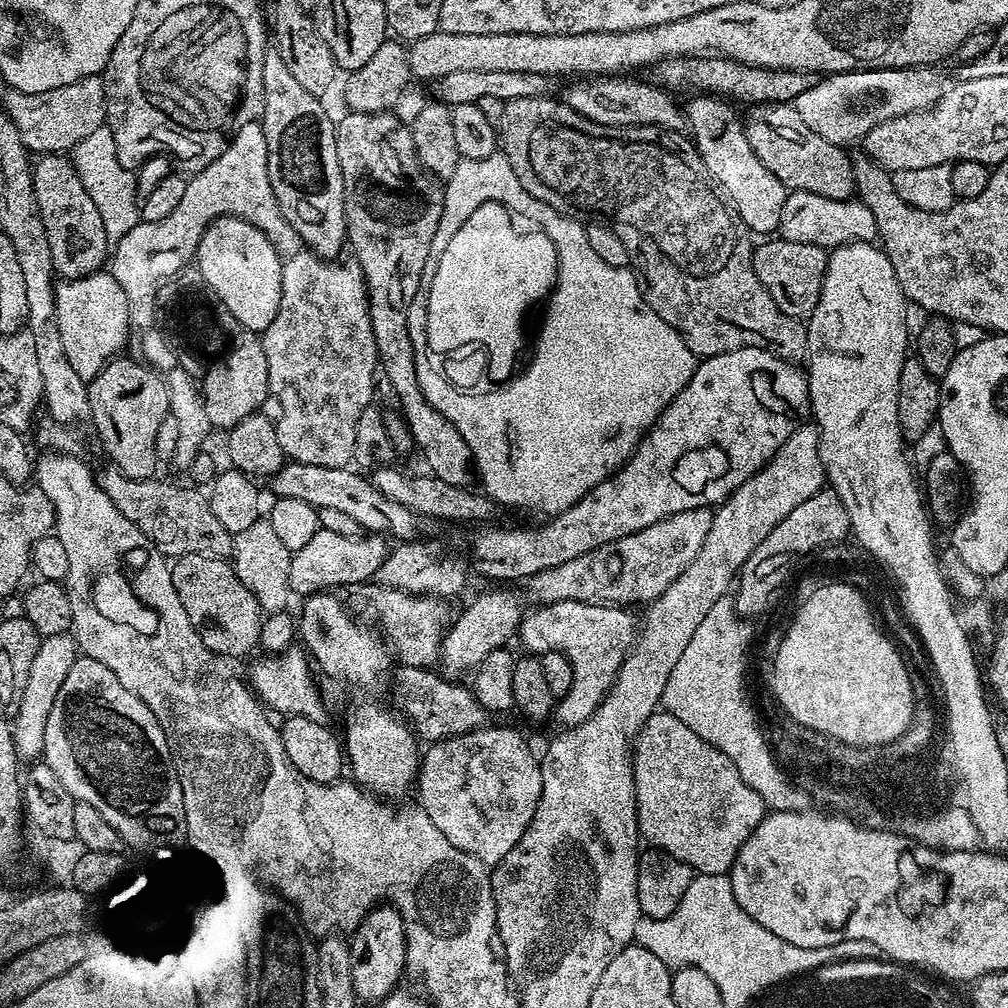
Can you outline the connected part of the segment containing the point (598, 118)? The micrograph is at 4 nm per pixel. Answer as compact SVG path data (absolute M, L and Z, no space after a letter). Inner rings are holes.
M625 75L604 76L601 78L588 78L583 82L576 82L572 89L565 96L562 96L563 103L568 105L570 110L582 114L582 118L590 118L590 122L598 122L607 128L659 128L669 132L683 133L686 128L686 116L676 105L676 100L671 91L665 90L661 85L655 82L647 84L644 80L632 80L636 78L627 78Z

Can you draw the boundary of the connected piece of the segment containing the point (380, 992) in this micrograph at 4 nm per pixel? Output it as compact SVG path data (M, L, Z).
M377 906L372 908L364 915L363 922L351 933L350 943L350 978L354 978L354 994L357 1001L364 1000L372 1006L379 1005L380 1001L385 1000L392 992L401 987L400 979L405 979L406 969L406 930L402 922L400 911L391 906Z

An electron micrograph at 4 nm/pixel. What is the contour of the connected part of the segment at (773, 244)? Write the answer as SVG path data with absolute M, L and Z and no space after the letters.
M768 238L765 240L768 240L765 244L757 243L752 249L754 274L758 274L758 282L762 282L762 286L766 286L766 294L770 294L770 298L774 298L774 302L778 306L778 310L782 310L782 314L797 318L811 316L814 306L818 306L818 298L822 294L822 282L830 255L829 249L819 248L813 244L790 242L783 238Z

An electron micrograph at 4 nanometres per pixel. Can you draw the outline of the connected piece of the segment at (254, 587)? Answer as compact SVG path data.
M261 518L254 522L254 526L235 533L232 541L232 554L230 563L232 569L238 574L238 578L248 587L250 594L260 603L265 613L282 612L289 607L288 596L293 595L290 586L290 562L292 561L290 550L278 538L274 526L270 526L267 518Z

